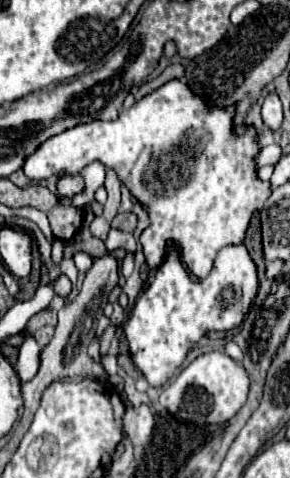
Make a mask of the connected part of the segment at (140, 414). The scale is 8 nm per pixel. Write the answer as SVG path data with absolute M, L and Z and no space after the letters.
M141 405L141 407L129 407L127 409L125 431L127 431L127 437L129 437L133 447L149 443L149 439L153 435L153 427L155 427L155 419L153 419L149 407Z

